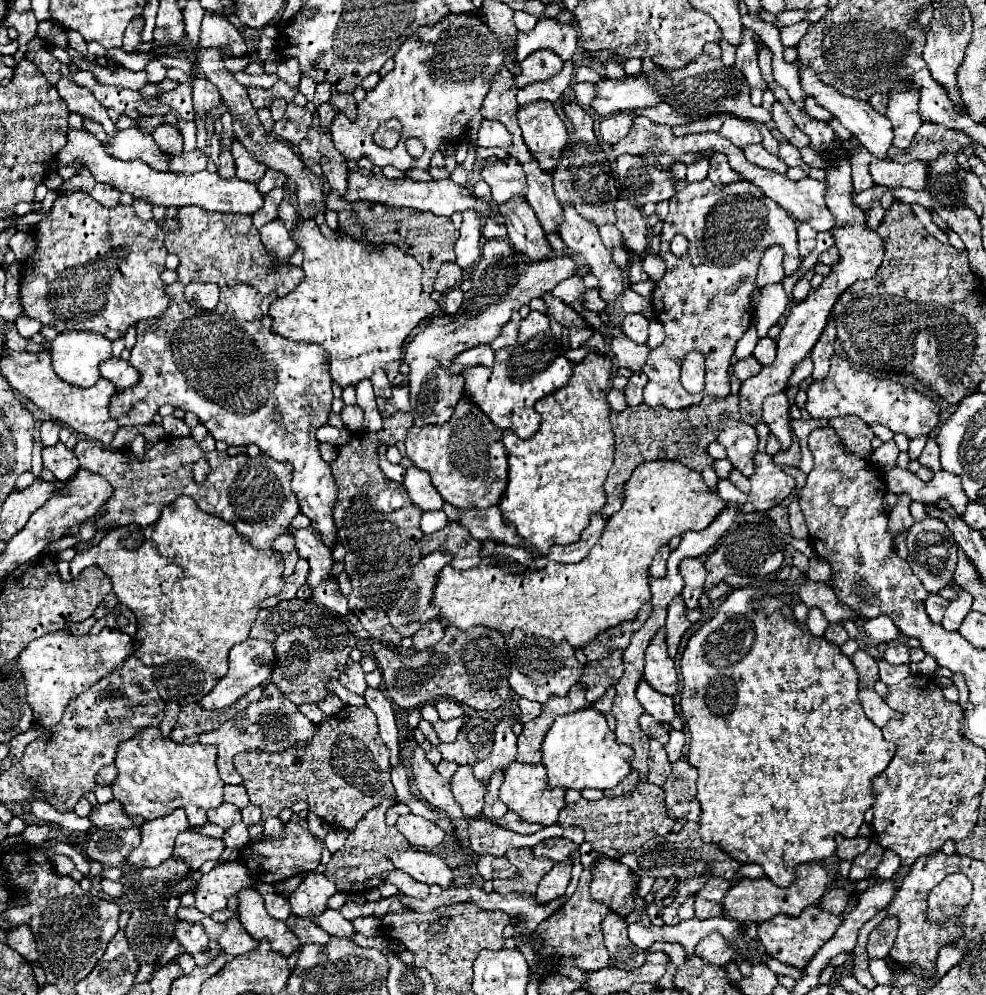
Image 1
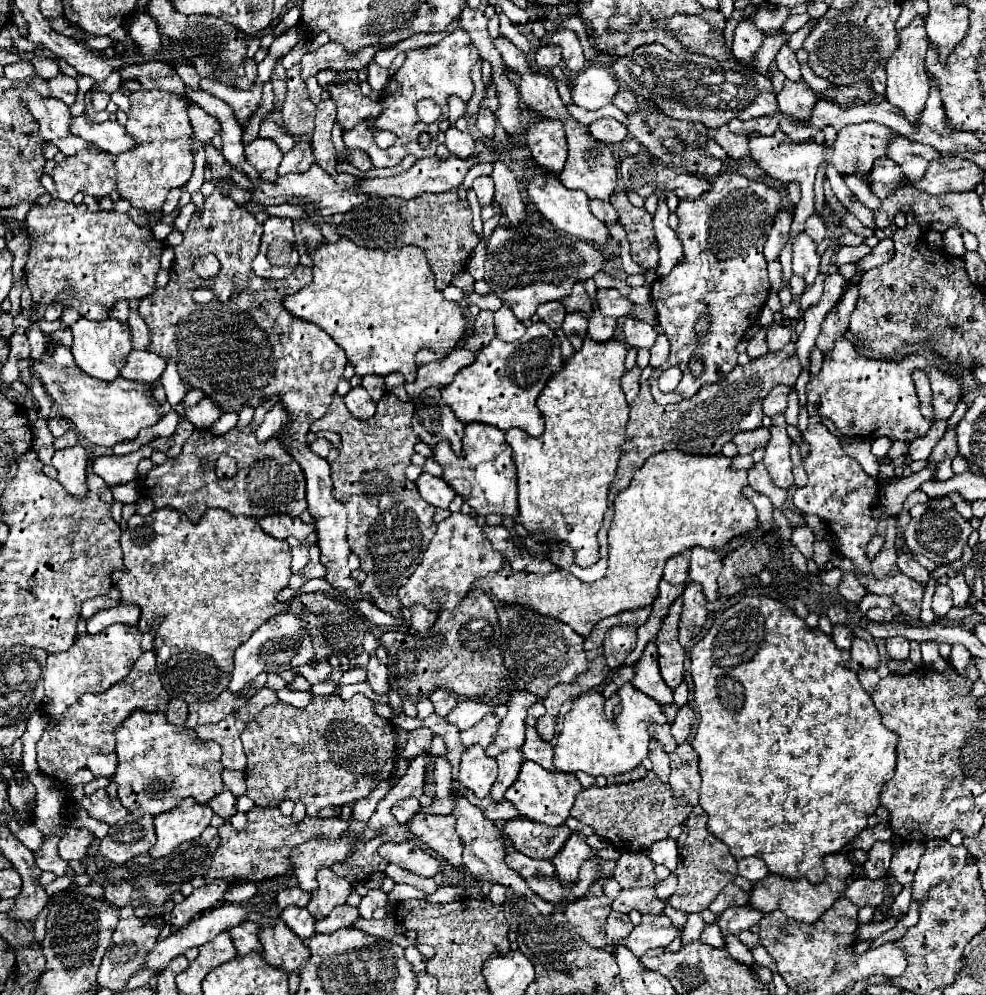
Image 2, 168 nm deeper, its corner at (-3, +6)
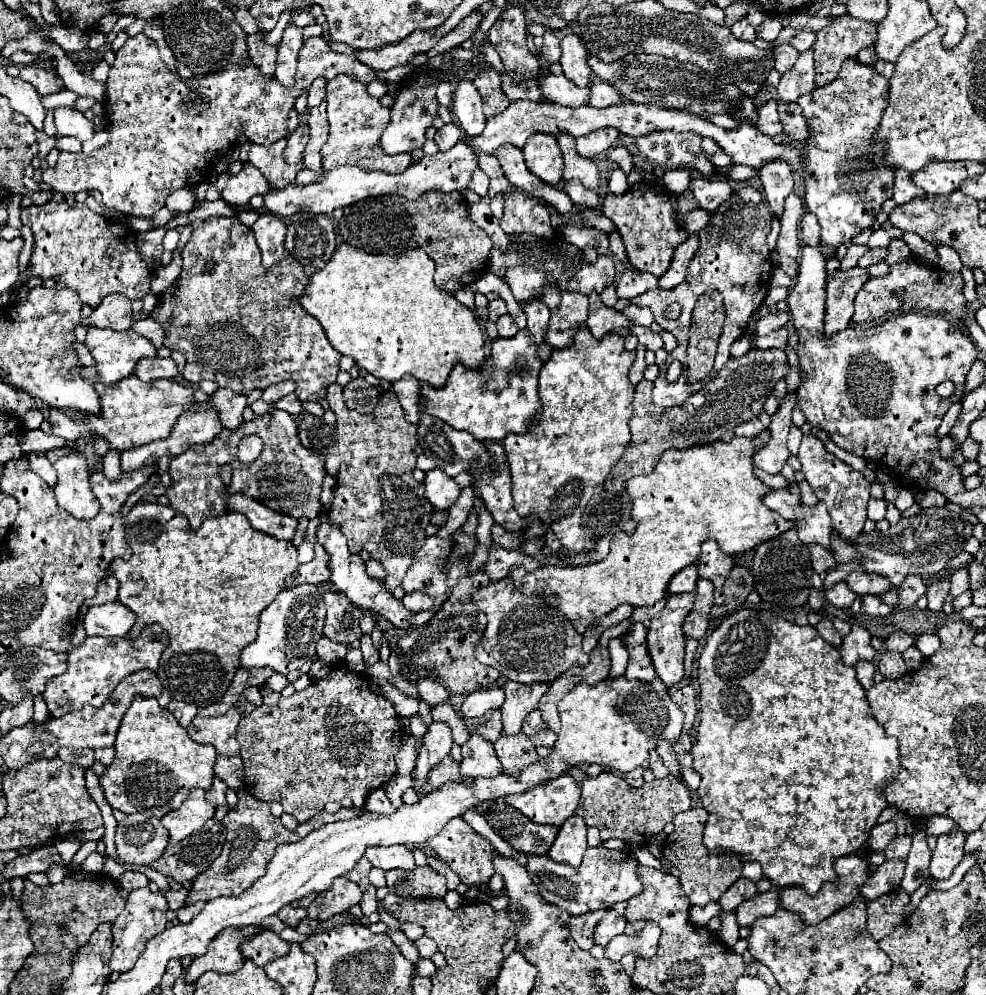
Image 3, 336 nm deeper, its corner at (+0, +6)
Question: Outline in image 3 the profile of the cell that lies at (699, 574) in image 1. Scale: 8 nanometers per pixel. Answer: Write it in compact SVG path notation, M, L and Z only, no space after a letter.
M707 540L701 544L701 556L699 556L699 576L705 580L711 580L715 586L715 604L723 604L723 582L733 566L731 556L723 554L715 540Z

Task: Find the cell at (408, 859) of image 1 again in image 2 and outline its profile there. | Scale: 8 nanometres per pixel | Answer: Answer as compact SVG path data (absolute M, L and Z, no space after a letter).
M386 842L378 848L378 854L386 862L402 866L402 868L418 874L418 876L424 876L424 878L436 876L440 872L438 860L434 856L430 856L428 852L420 850L414 842L402 842L402 844Z

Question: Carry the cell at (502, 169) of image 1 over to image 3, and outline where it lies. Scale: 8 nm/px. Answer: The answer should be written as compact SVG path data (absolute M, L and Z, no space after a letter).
M445 124L443 128L439 128L437 136L435 136L439 150L443 150L443 152L451 150L455 146L455 142L459 142L459 134L461 134L461 130L457 124Z

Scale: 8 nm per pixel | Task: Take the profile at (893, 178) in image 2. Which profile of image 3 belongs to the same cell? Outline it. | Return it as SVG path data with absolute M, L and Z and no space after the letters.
M895 170L893 178L895 178L895 182L893 182L893 200L897 204L905 204L915 196L925 194L923 190L919 190L919 186L915 186L911 182L911 174L907 170Z

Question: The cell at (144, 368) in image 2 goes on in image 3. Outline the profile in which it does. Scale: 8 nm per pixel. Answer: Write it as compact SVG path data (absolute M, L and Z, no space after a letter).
M141 358L135 366L135 376L141 378L143 382L157 380L157 378L175 378L177 376L177 366L171 358Z

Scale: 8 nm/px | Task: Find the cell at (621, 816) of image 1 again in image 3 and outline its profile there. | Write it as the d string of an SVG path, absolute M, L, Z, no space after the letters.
M601 772L597 778L587 776L579 780L579 786L581 800L575 814L581 816L587 826L599 828L601 840L619 838L625 844L647 846L653 836L663 832L665 824L673 822L675 814L691 808L689 788L681 778L675 778L671 774L663 780L653 780L651 784L643 784L641 788L633 788L613 772Z

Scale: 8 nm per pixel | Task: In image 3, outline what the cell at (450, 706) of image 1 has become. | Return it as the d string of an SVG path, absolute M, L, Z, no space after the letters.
M421 678L417 682L417 688L419 688L419 694L421 698L433 708L433 706L439 706L441 702L447 702L449 700L449 692L435 680L435 678Z

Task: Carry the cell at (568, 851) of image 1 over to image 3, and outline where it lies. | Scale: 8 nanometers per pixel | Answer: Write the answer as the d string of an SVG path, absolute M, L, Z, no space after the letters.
M493 804L485 814L489 826L509 842L517 852L523 854L547 854L555 836L559 834L557 826L539 826L533 824L519 810L511 810L507 804Z

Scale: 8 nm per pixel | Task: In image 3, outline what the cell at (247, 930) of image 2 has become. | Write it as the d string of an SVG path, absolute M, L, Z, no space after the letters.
M261 930L253 936L249 936L247 940L243 940L241 952L245 958L251 958L257 966L265 966L267 962L287 954L287 946L289 946L289 942L281 940L271 930Z

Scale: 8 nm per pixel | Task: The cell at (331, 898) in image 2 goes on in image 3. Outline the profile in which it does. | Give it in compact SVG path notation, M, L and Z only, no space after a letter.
M337 876L329 890L317 894L317 898L307 908L309 918L313 920L329 920L335 914L347 912L353 904L361 902L361 890L355 882L345 876Z

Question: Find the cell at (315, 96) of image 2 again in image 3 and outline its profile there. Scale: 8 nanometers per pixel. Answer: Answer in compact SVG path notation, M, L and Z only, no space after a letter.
M323 78L313 80L313 84L309 88L309 108L315 108L315 106L319 106L323 102L323 98L325 98L325 84L327 82Z

